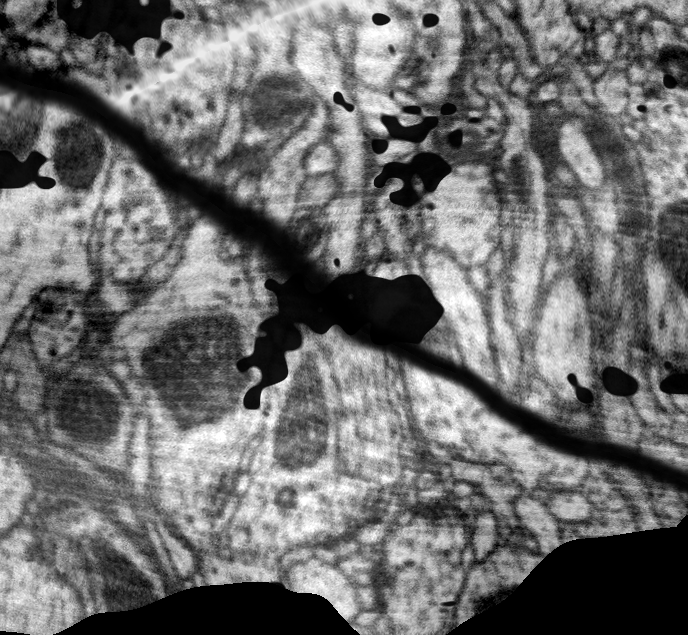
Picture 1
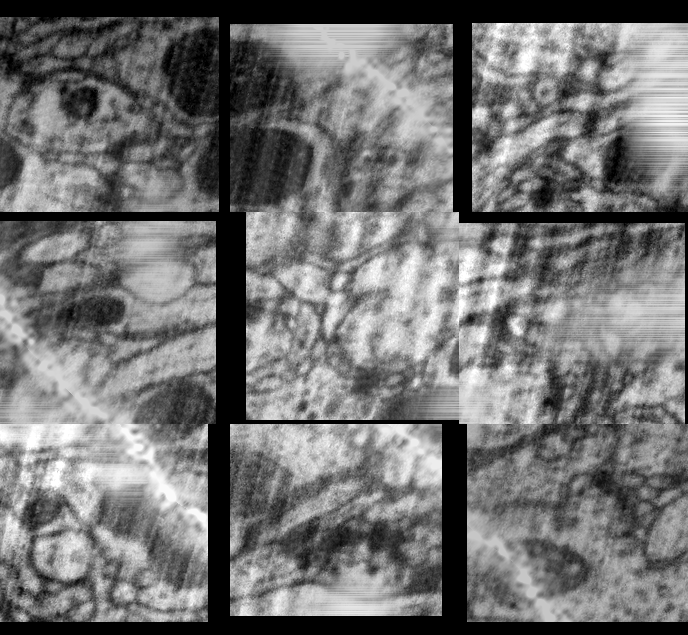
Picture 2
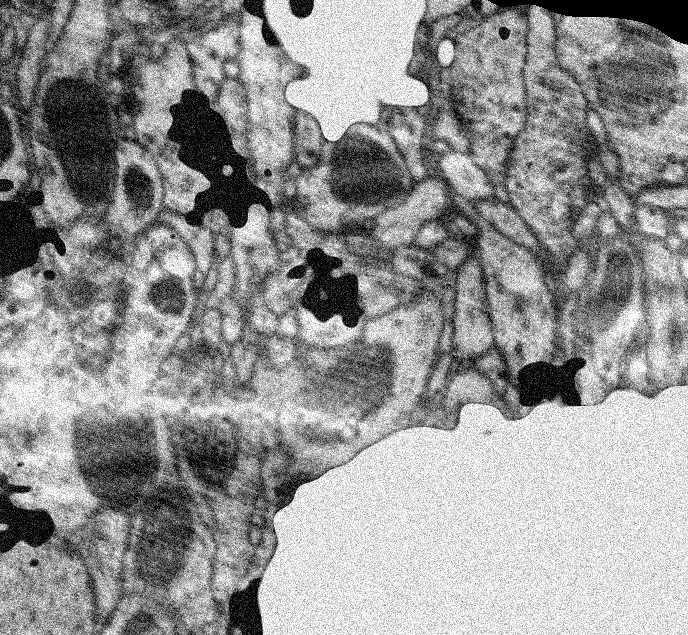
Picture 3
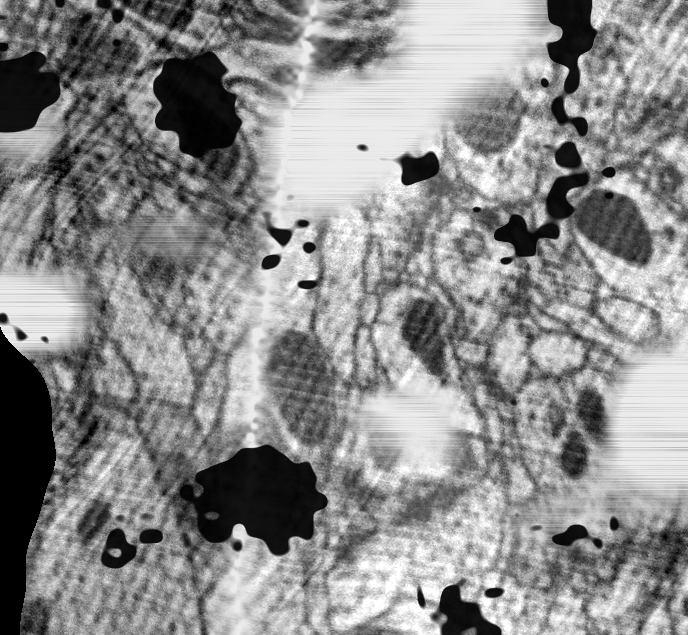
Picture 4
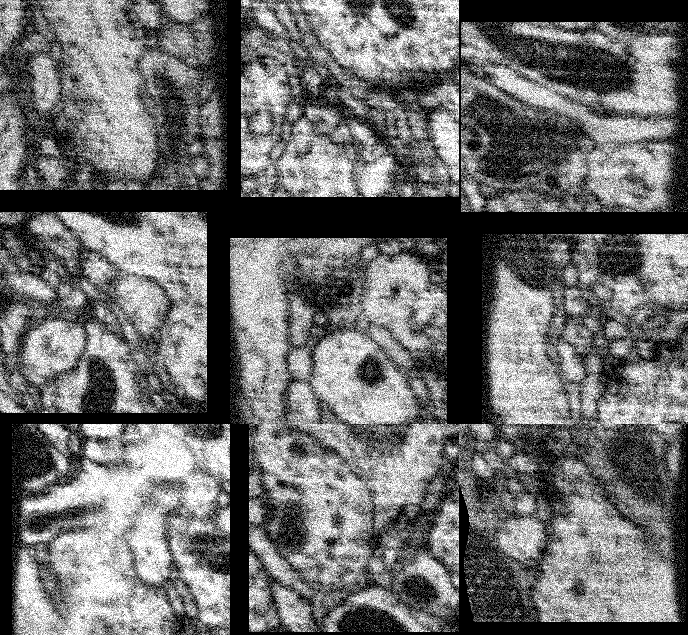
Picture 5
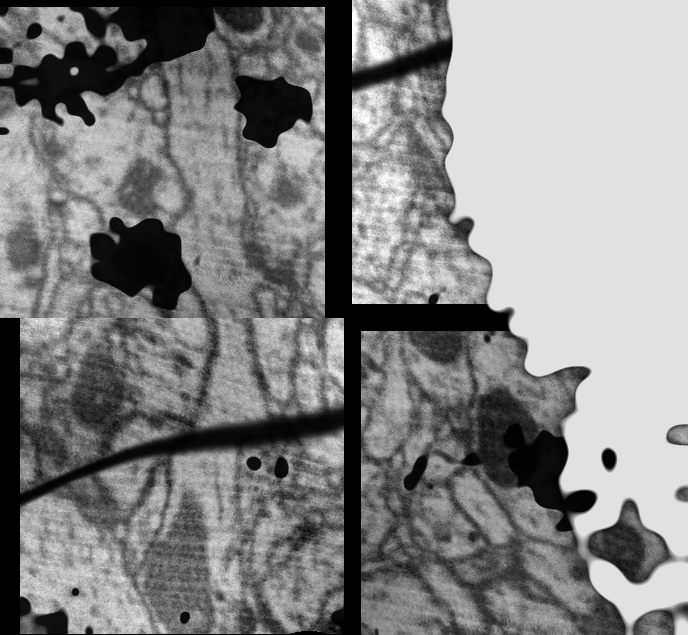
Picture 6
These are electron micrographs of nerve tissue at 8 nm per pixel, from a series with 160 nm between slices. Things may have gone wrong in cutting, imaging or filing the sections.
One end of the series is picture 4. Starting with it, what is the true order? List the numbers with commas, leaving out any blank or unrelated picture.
4, 5, 6, 3, 2, 1

